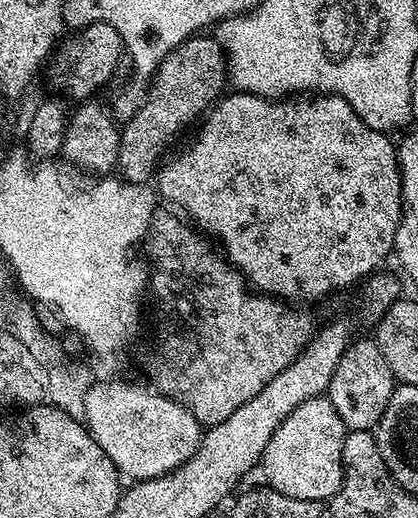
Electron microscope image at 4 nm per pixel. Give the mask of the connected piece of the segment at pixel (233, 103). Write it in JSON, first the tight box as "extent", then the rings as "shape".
{"extent":[156,90,402,300],"shape":[[[234,90],[229,94],[231,96],[223,95],[205,113],[206,121],[199,126],[194,141],[183,152],[176,153],[170,161],[167,159],[159,167],[156,173],[157,195],[161,199],[163,196],[168,203],[175,204],[170,205],[175,209],[183,208],[178,210],[185,213],[207,237],[217,241],[225,259],[242,273],[251,289],[262,294],[275,298],[291,298],[290,296],[297,294],[299,288],[304,299],[318,300],[329,292],[350,288],[354,283],[357,285],[375,270],[381,269],[378,267],[381,266],[382,259],[393,253],[396,230],[402,217],[402,175],[395,141],[387,133],[372,130],[372,126],[365,124],[356,114],[356,110],[352,110],[352,106],[348,106],[348,102],[344,102],[344,98],[339,96],[302,94],[297,98],[269,100],[267,96],[257,96],[251,92]]]}

